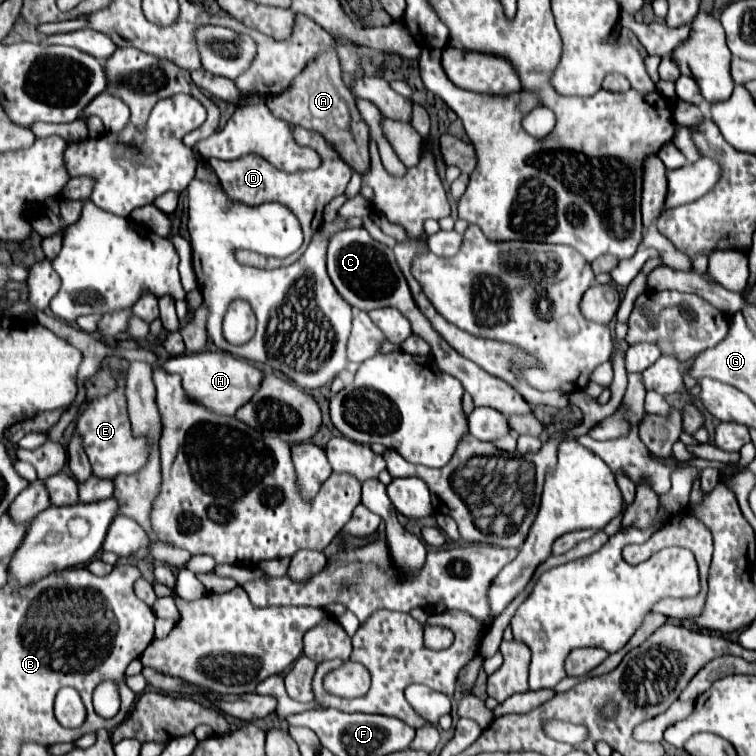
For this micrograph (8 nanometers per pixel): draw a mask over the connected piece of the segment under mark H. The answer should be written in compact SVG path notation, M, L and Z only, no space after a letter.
M193 352L185 356L173 356L163 364L169 372L179 372L183 378L183 388L195 396L195 400L207 404L207 408L215 408L215 412L223 412L227 416L235 416L235 412L247 404L253 394L259 390L265 372L227 352Z

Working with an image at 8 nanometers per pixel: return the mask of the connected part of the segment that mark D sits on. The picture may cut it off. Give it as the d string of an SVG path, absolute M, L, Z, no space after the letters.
M293 126L293 138L299 146L309 146L313 148L319 158L321 158L321 166L315 168L315 170L301 170L301 172L281 172L277 170L273 164L269 164L265 158L261 156L255 156L255 154L249 154L249 156L241 156L235 160L215 160L215 158L209 158L209 166L215 170L219 182L221 182L221 188L227 192L227 196L231 196L233 200L239 200L239 202L245 202L245 204L251 204L251 206L257 206L257 204L263 204L263 202L281 202L285 206L289 206L293 210L293 214L299 218L301 222L301 228L305 232L305 242L303 246L287 256L287 258L271 258L271 256L253 256L253 266L259 266L259 268L279 268L279 266L289 266L293 264L295 260L299 260L299 256L307 250L309 242L311 242L311 236L315 232L315 212L319 216L319 210L325 208L325 204L343 194L349 180L351 180L351 166L339 156L339 152L319 134L319 132L311 132L311 130L305 130L301 126Z

